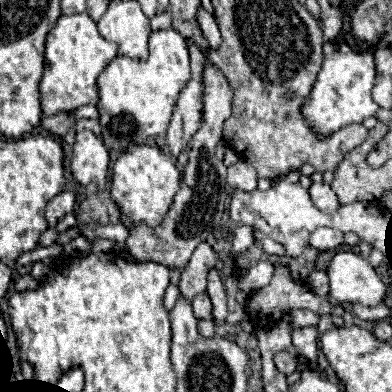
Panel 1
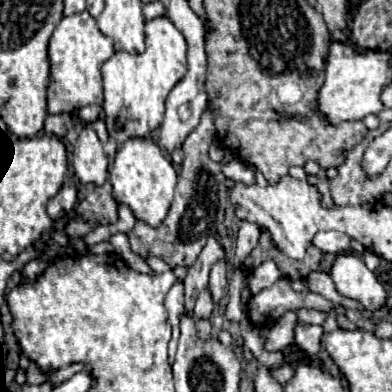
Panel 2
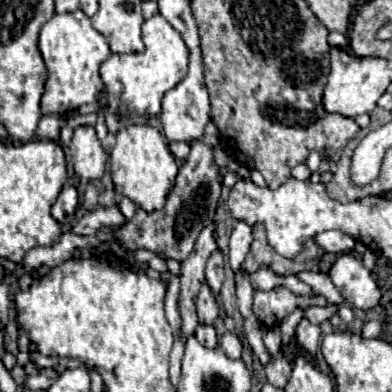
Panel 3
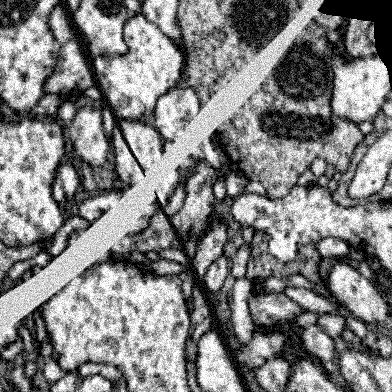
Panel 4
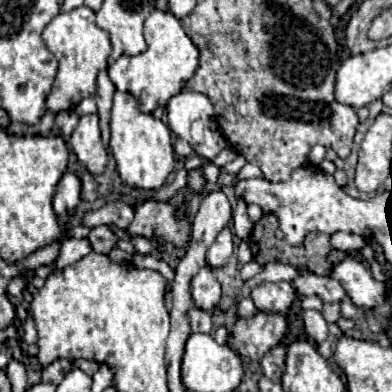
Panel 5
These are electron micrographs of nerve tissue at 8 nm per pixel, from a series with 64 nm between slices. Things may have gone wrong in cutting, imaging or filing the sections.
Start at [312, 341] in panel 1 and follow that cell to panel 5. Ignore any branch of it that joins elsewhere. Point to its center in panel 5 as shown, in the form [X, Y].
[318, 329]

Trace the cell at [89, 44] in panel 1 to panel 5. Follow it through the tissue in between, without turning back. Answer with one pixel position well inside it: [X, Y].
[83, 50]

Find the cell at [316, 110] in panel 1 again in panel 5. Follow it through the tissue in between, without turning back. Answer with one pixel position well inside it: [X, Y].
[362, 78]

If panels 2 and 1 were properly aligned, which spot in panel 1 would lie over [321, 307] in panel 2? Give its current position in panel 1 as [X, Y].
[320, 306]

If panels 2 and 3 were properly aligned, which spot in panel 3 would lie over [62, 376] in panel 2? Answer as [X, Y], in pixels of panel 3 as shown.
[61, 370]

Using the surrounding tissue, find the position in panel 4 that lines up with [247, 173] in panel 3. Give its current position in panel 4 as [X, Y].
[249, 186]

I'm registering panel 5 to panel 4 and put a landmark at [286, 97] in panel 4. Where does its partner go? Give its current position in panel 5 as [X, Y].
[286, 85]

